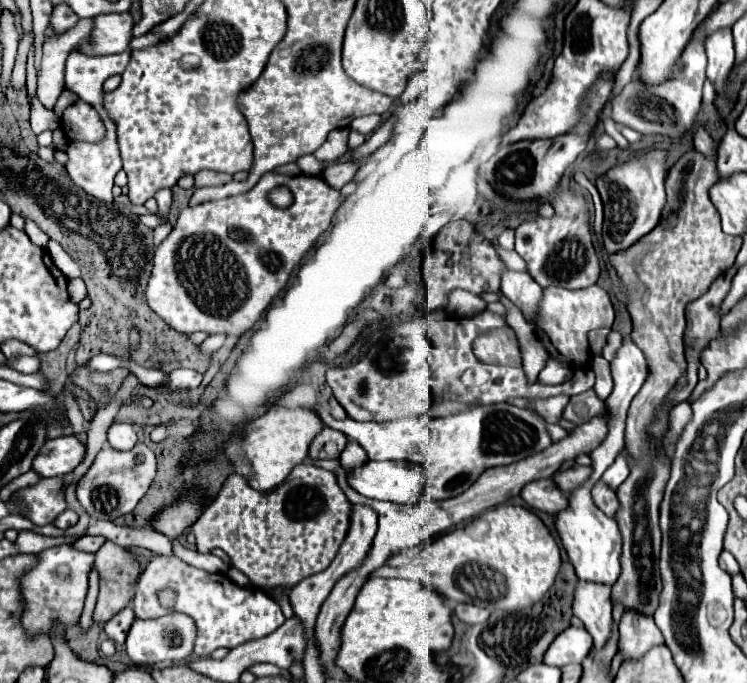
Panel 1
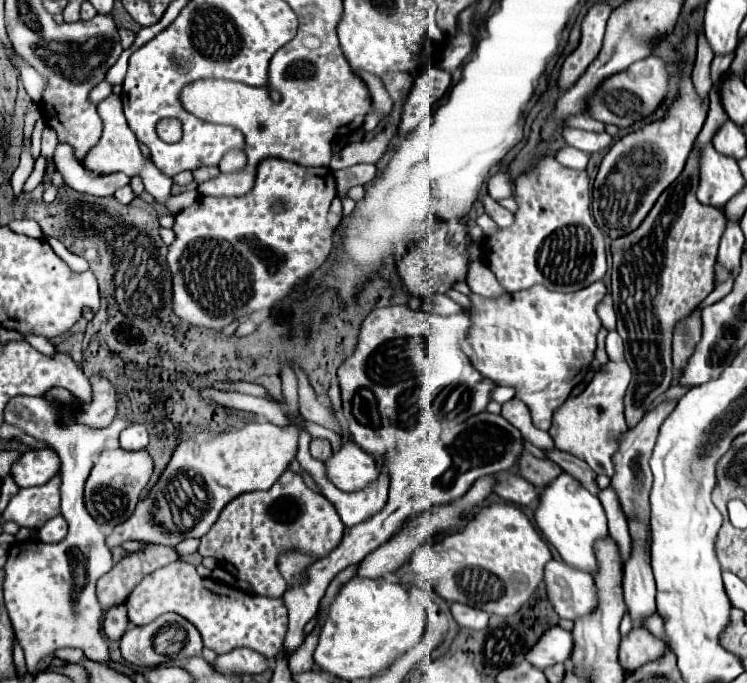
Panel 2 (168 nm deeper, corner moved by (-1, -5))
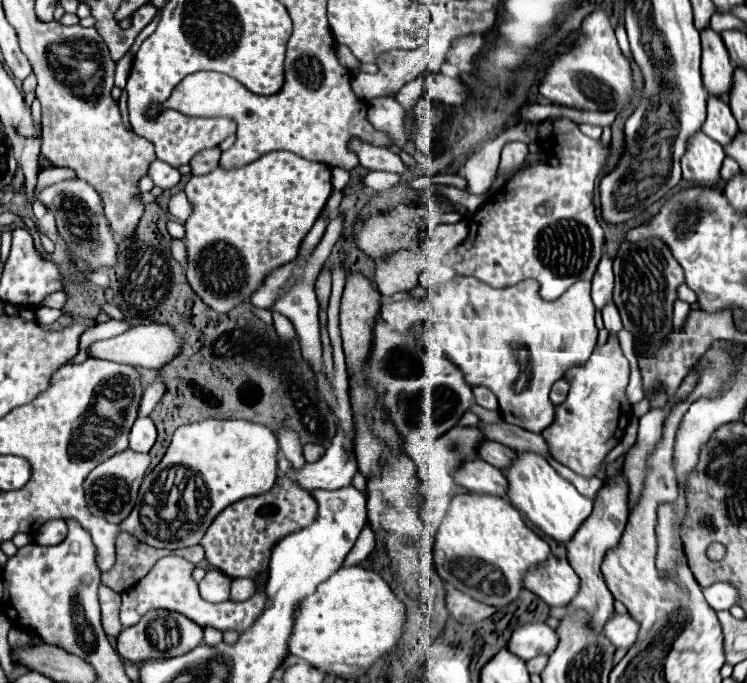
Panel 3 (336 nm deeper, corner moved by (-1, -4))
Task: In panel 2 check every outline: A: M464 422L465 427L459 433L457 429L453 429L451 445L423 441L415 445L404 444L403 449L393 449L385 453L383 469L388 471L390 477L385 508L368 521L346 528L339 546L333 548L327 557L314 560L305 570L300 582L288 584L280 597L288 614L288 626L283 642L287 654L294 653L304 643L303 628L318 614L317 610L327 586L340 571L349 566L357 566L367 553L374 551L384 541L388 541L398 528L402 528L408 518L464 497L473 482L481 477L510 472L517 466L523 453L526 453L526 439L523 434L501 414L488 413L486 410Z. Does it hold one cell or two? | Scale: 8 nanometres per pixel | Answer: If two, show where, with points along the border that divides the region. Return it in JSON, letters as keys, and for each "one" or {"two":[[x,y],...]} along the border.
{"A":"one"}

